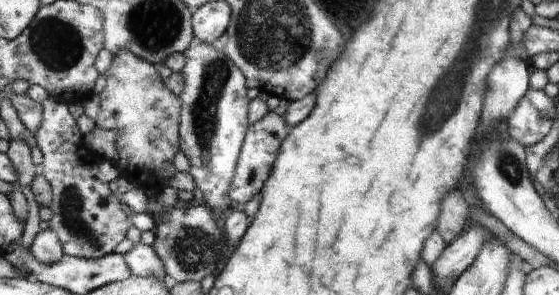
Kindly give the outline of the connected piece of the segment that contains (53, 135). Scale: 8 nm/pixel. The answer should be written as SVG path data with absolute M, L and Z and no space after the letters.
M49 96L41 105L43 121L34 136L43 154L43 162L39 167L39 172L45 176L52 189L52 200L48 205L48 208L52 211L51 219L48 221L49 227L56 231L65 254L94 260L100 258L101 255L105 255L105 253L112 254L115 245L119 245L125 239L125 233L131 227L131 221L123 213L119 199L117 199L117 203L111 203L111 199L109 199L111 197L109 183L118 179L120 173L113 162L92 151L87 151L87 147L83 143L82 131L77 129L77 123L69 113L67 103L63 105L63 103L59 103L59 98Z

